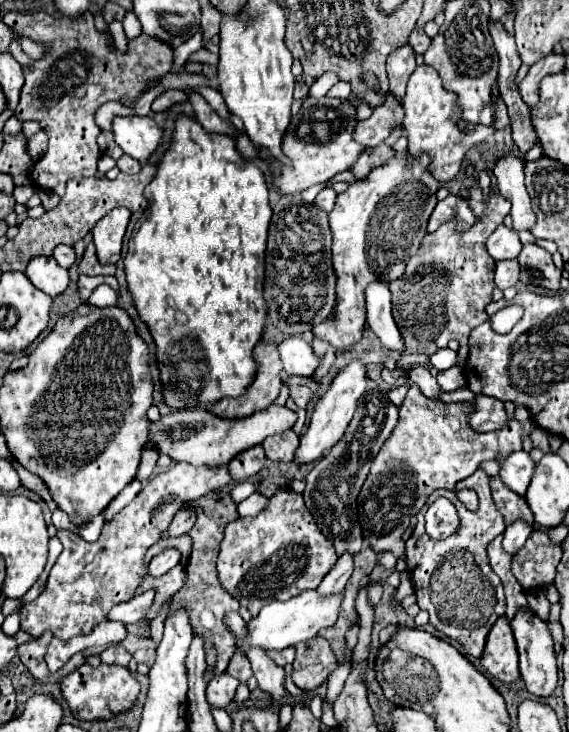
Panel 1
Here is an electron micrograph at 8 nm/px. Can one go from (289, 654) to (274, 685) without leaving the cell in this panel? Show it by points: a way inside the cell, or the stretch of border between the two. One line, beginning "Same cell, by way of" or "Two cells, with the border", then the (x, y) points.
Two cells, with the border (266, 650), (267, 655), (273, 661), (275, 661), (277, 665), (284, 667)

